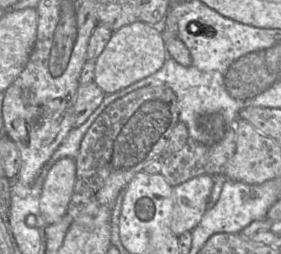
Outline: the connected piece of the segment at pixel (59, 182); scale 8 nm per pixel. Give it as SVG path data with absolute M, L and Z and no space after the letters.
M70 157L57 160L47 171L41 186L40 212L48 224L59 223L67 213L76 181L75 161Z

